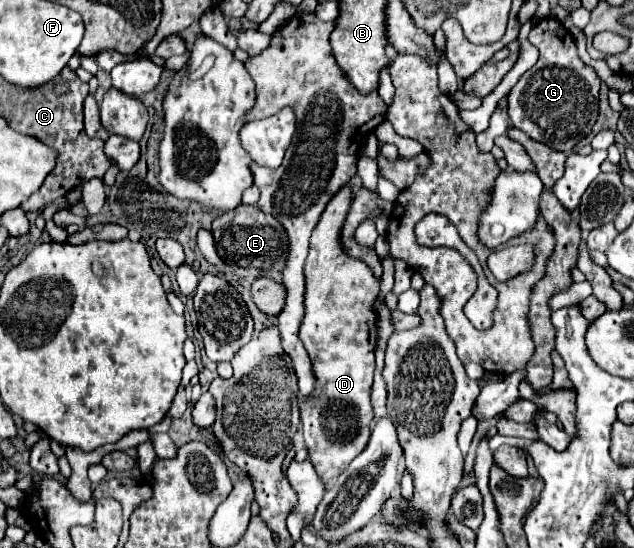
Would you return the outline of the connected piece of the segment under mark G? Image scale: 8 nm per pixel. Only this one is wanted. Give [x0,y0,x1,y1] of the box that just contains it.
[508,18,602,154]

